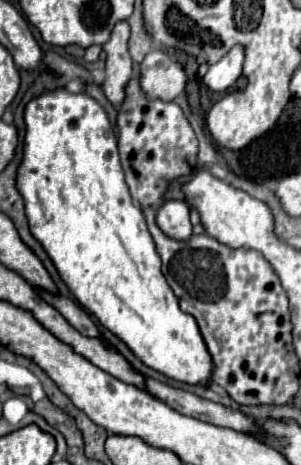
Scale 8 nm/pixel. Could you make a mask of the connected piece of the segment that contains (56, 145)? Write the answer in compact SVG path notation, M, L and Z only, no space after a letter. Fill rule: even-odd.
M56 89L30 101L24 119L24 159L18 169L16 185L26 203L30 231L54 261L62 281L80 305L124 341L146 367L180 383L208 387L214 371L212 355L202 339L198 323L180 309L178 297L162 275L160 257L154 249L144 213L126 189L118 159L118 139L106 111L86 93Z

